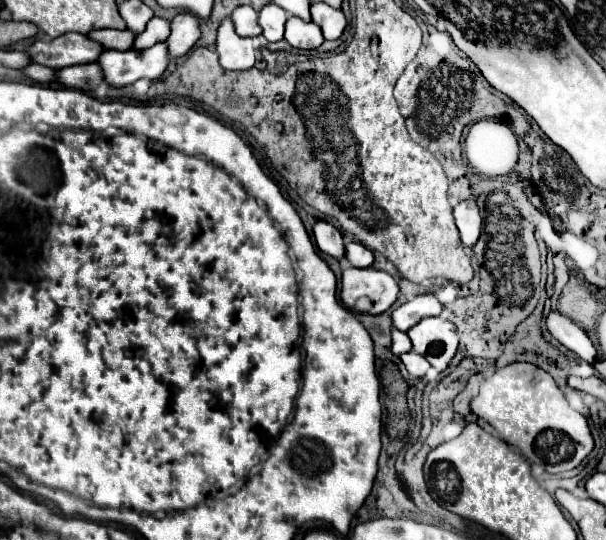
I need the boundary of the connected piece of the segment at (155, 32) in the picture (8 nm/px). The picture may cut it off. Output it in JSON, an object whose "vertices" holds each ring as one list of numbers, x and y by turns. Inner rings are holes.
{"vertices":[[154,17,148,25,146,25,146,31,142,31,138,37,136,37,136,43,134,43,134,49,148,49,160,41,166,41,166,37,170,35,170,21,162,19,162,17]]}

